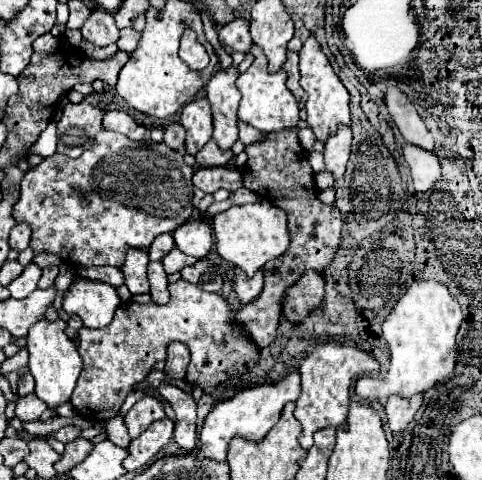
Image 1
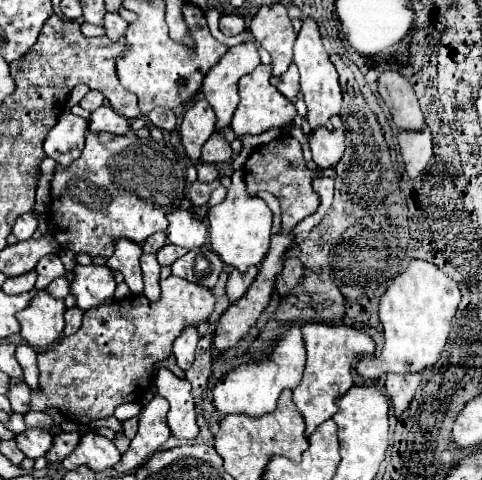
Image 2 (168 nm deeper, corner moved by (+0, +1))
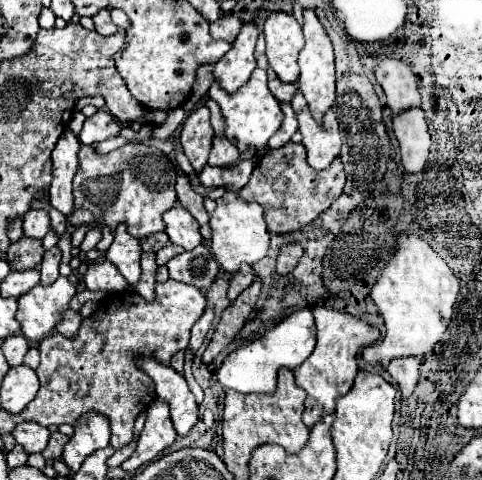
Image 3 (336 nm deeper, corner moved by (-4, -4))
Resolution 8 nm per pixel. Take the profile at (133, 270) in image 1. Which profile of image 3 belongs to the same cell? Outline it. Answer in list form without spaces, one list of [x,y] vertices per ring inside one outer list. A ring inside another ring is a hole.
[[[122,223],[112,231],[112,235],[114,241],[106,251],[106,259],[118,267],[118,271],[130,285],[134,285],[140,279],[140,241],[128,235],[126,225]]]

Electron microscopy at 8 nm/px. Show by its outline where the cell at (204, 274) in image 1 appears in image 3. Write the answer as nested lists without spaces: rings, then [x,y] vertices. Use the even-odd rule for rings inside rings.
[[[198,245],[192,251],[184,251],[182,255],[172,257],[166,267],[174,281],[182,281],[198,289],[208,289],[218,273],[216,259],[206,245]]]

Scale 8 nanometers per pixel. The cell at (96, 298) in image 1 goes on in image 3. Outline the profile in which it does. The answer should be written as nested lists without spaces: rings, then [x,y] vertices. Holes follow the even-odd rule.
[[[92,263],[88,271],[84,273],[84,283],[90,291],[124,291],[128,287],[128,281],[120,275],[120,271],[108,263]]]

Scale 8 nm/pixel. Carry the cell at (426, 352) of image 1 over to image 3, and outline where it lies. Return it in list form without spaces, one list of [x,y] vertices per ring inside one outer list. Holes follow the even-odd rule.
[[[416,233],[396,235],[396,253],[384,265],[376,285],[370,289],[370,297],[384,317],[386,335],[380,343],[362,349],[364,361],[386,365],[396,357],[424,357],[430,353],[452,321],[458,289],[460,281],[428,241],[420,239]]]

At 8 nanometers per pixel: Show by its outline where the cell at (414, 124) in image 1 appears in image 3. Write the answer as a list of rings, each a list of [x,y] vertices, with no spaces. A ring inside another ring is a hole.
[[[384,59],[374,69],[376,81],[388,97],[388,107],[392,113],[400,113],[410,107],[420,107],[420,91],[416,77],[410,67],[398,59]]]

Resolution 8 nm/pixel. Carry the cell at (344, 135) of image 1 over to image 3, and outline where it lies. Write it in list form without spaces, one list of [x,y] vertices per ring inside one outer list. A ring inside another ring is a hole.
[[[308,109],[296,113],[298,119],[298,131],[302,133],[302,145],[306,147],[306,159],[308,165],[316,171],[326,169],[332,159],[340,153],[340,124],[333,110],[329,110],[322,123],[316,123]]]

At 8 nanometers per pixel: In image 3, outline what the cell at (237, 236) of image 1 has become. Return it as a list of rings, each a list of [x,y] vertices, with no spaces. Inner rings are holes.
[[[226,191],[224,197],[216,199],[216,209],[210,215],[212,227],[212,253],[220,267],[228,273],[236,273],[240,263],[254,265],[268,253],[268,229],[264,223],[264,209],[260,203],[242,201],[236,191]]]

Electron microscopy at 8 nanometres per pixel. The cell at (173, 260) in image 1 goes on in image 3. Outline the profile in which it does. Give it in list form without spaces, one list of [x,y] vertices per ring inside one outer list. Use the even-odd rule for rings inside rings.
[[[168,243],[166,247],[162,247],[162,249],[156,253],[156,263],[158,263],[158,265],[166,265],[178,251],[182,251],[182,249],[176,247],[176,245],[172,245],[172,243]]]

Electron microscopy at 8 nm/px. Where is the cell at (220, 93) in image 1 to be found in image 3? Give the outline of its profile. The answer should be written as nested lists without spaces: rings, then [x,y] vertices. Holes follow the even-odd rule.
[[[244,23],[236,41],[232,43],[232,49],[216,63],[214,75],[224,91],[234,93],[252,75],[252,69],[256,67],[256,59],[254,59],[256,39],[258,39],[256,25]]]

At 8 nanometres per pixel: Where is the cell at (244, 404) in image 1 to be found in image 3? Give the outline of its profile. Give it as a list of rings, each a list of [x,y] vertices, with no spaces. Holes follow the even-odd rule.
[[[308,307],[294,311],[292,315],[286,315],[280,323],[270,327],[262,337],[232,351],[216,371],[218,381],[224,389],[236,389],[240,393],[274,393],[276,373],[280,371],[280,367],[296,369],[298,365],[302,365],[302,361],[308,359],[308,355],[314,351],[314,345],[316,327],[312,311]]]

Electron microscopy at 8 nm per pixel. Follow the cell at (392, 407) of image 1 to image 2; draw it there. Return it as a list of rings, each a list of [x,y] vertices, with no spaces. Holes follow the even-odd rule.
[[[416,374],[416,376],[388,376],[386,378],[386,394],[392,400],[396,418],[408,410],[420,382],[422,382],[420,374]]]

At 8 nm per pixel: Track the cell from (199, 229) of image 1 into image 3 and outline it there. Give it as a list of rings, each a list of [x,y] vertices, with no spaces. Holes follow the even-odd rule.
[[[172,207],[164,213],[166,233],[174,245],[180,245],[184,249],[194,249],[202,243],[202,235],[198,231],[196,219],[184,209],[184,207]]]

